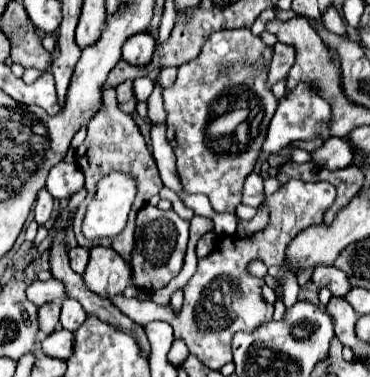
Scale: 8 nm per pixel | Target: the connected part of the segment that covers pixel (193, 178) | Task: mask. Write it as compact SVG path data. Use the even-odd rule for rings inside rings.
M222 29L212 33L200 55L178 67L178 77L172 87L164 89L164 109L166 125L172 135L172 147L176 155L176 169L186 193L202 193L210 199L216 213L236 213L242 195L242 183L250 175L260 159L264 135L268 123L276 111L278 99L268 87L268 71L272 61L272 47L268 47L260 35L254 35L250 29ZM248 85L260 101L260 111L264 113L256 135L248 141L246 151L242 153L218 153L208 147L206 127L210 121L210 105L224 95L226 91Z

